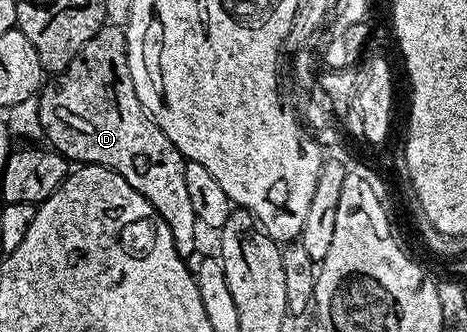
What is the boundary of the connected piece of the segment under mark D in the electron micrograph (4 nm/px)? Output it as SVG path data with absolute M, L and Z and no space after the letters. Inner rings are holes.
M105 24L98 33L70 60L67 68L51 80L45 81L39 95L40 124L47 145L67 158L69 163L86 166L105 166L115 177L126 180L134 192L138 192L166 220L170 236L174 238L174 248L180 257L187 259L197 253L196 230L198 223L194 208L190 205L190 195L186 189L186 172L183 154L175 144L149 118L134 92L134 80L130 80L128 67L128 35L123 26Z

